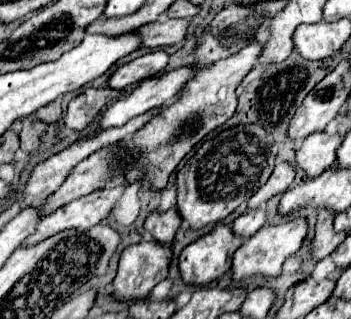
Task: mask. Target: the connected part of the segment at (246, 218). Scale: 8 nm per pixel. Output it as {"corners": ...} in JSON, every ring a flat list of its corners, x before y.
{"corners":[[258,206,256,210,248,210,234,220,232,232,236,236,240,236,242,240,248,240,264,226,264,218,266,218,266,206]]}

